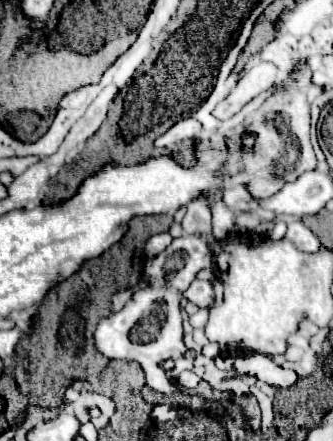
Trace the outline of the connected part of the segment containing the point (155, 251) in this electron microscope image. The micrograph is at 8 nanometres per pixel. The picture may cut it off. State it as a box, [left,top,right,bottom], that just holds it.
[145,233,171,255]

